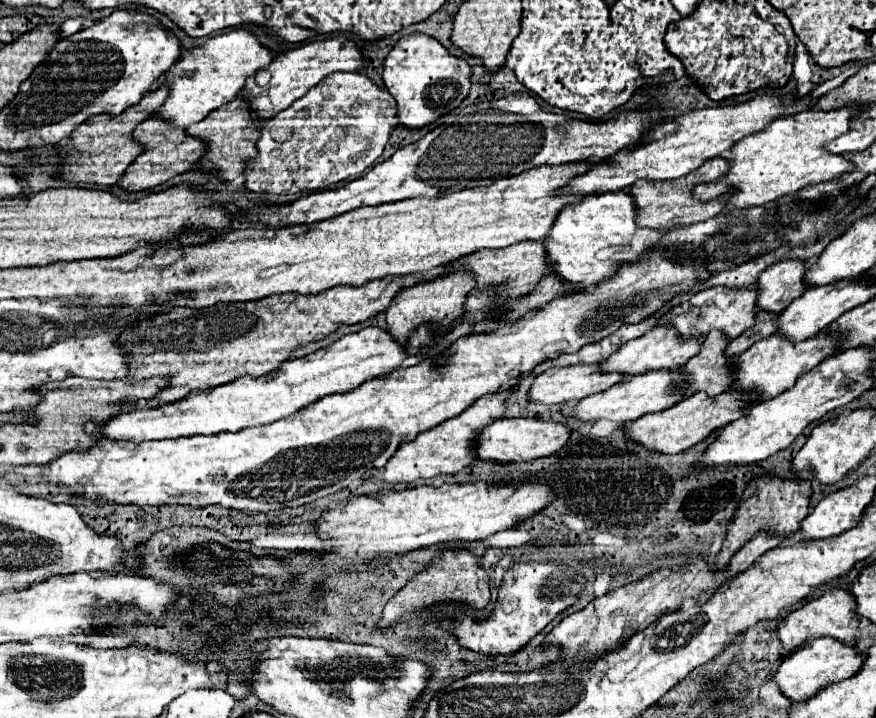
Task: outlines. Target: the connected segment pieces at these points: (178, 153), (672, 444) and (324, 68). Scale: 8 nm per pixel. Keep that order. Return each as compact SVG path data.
M153 115L143 123L139 123L137 129L133 131L133 137L145 145L145 151L127 167L125 175L119 181L119 185L129 191L143 191L143 189L161 185L171 177L193 169L199 163L201 155L205 153L205 141L189 135L181 127L173 127L173 123L169 123L159 115Z
M725 391L717 397L707 397L707 395L691 395L683 401L679 401L677 405L661 411L661 413L647 413L643 417L639 417L637 421L629 423L629 427L625 427L625 439L643 445L645 449L657 451L657 453L681 453L689 447L693 447L695 443L703 441L711 431L725 427L727 423L739 419L743 415L743 407L745 403L749 403L751 397L747 395L739 395L737 391Z
M339 33L335 37L311 41L301 47L295 47L291 51L279 53L273 59L273 63L269 63L269 67L263 67L261 71L257 71L257 75L253 75L253 79L249 79L249 83L245 87L245 95L241 95L241 97L245 97L251 103L251 109L261 119L269 119L269 117L277 115L279 111L283 111L285 107L289 107L301 95L305 95L311 87L315 87L329 73L361 71L363 65L365 65L365 59L363 59L361 49L355 47L355 43L347 35Z

